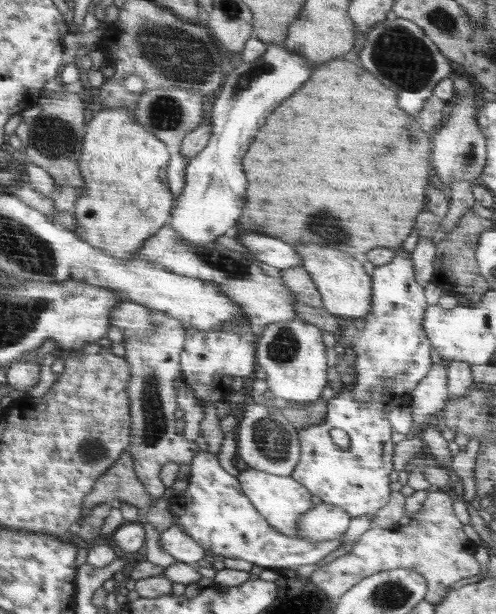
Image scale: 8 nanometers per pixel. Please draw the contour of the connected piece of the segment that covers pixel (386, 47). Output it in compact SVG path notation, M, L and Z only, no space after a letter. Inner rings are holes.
M404 18L378 21L371 31L365 34L365 39L364 48L358 56L360 65L370 71L374 77L380 77L380 81L384 81L384 85L388 85L388 89L392 89L396 93L396 97L400 99L400 109L404 109L404 113L408 113L414 118L422 111L426 99L434 95L435 85L446 77L453 76L450 59L444 56L439 46L424 33L424 29L413 21Z

